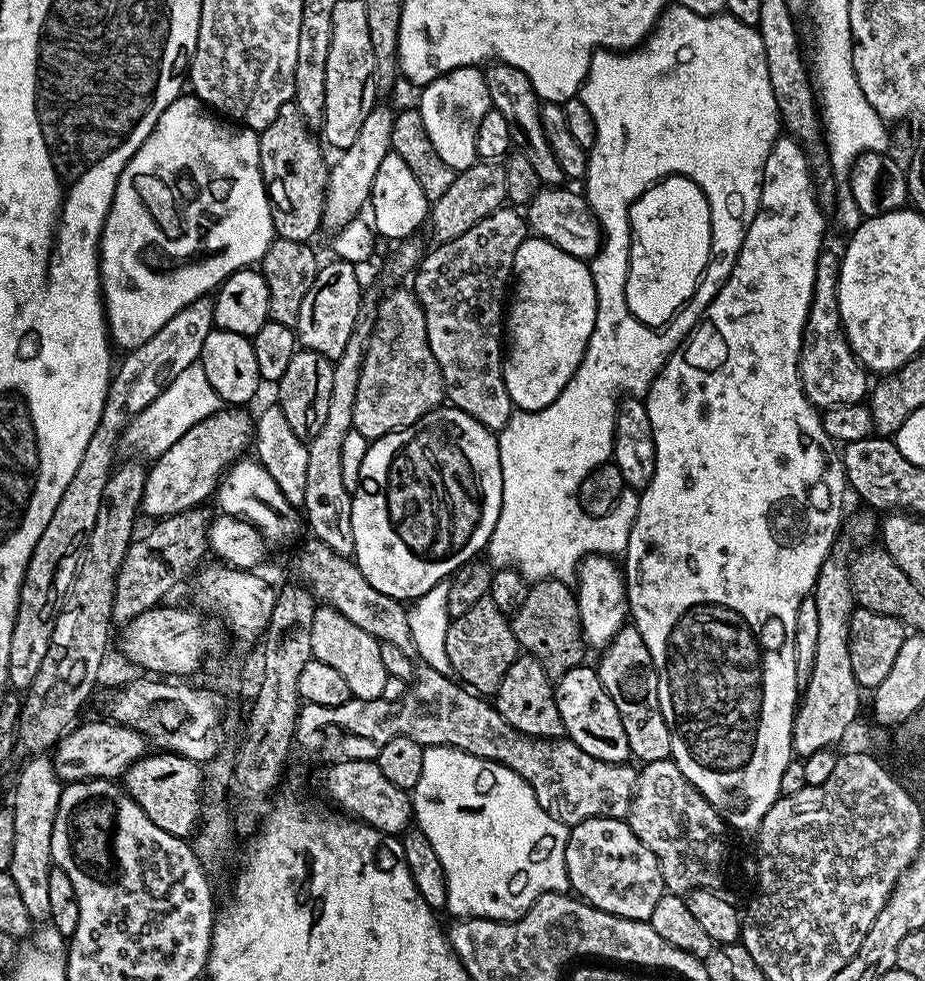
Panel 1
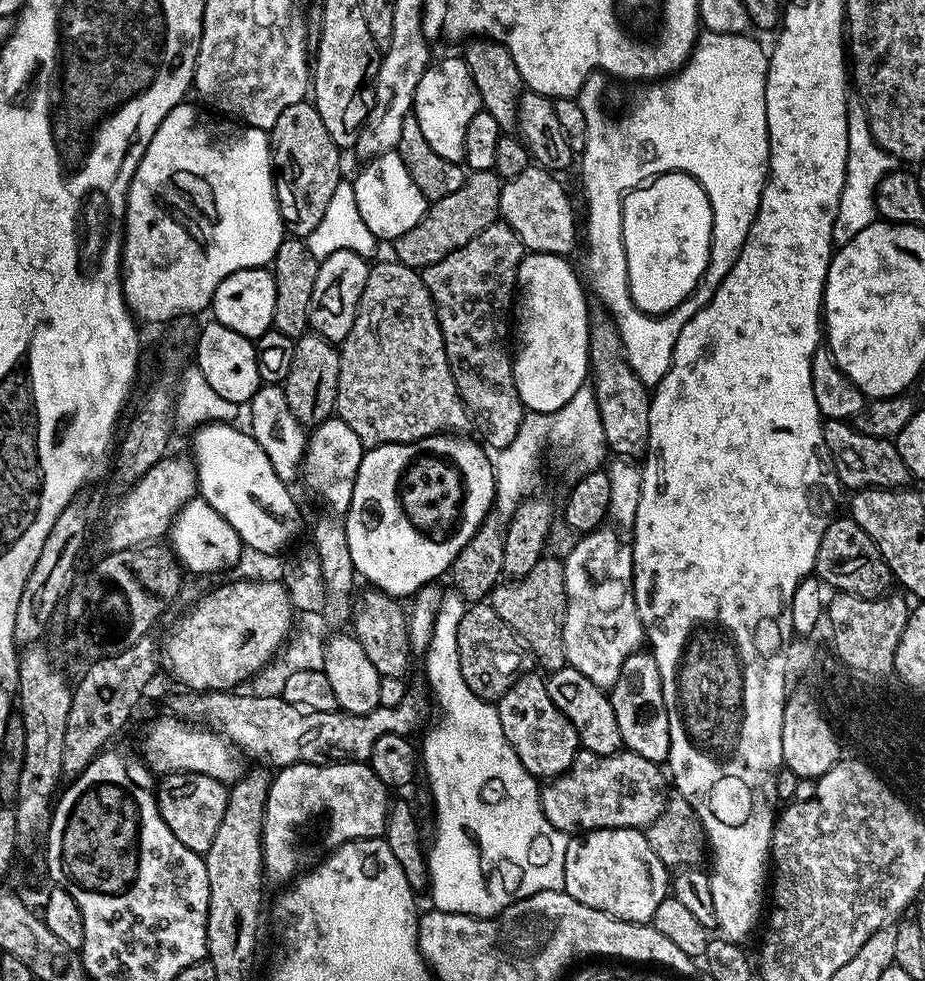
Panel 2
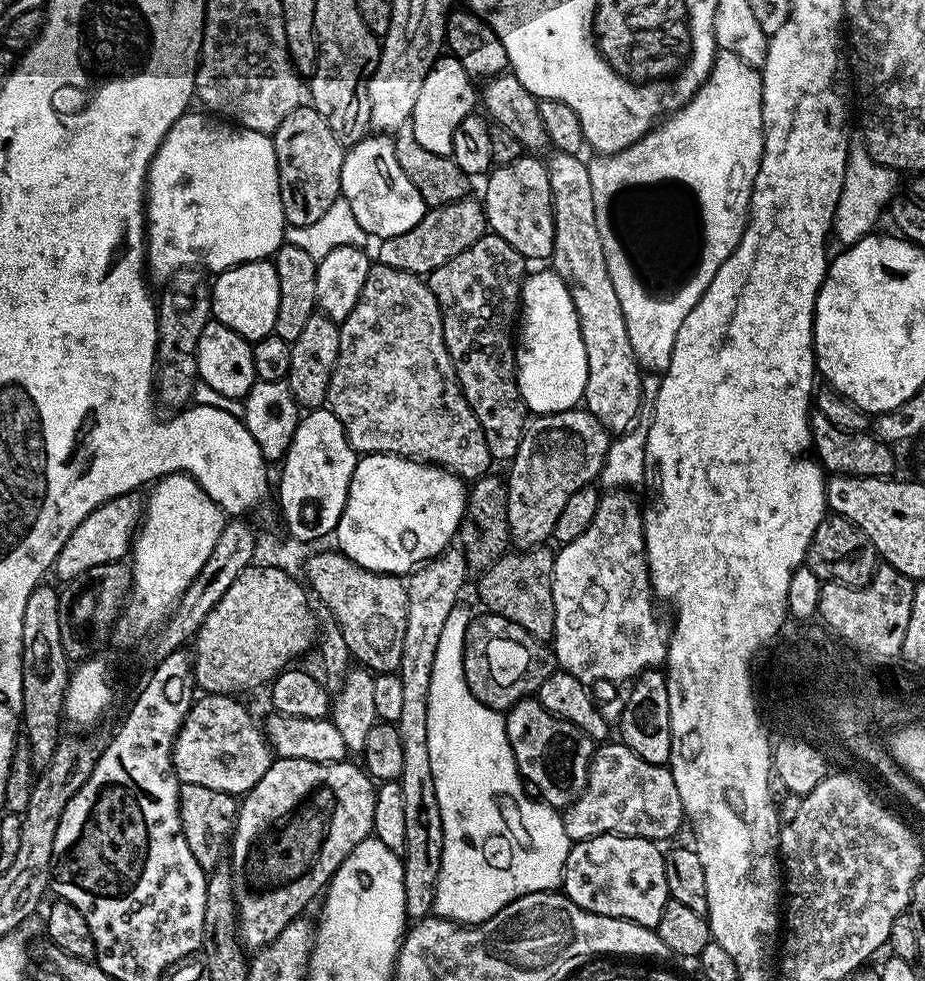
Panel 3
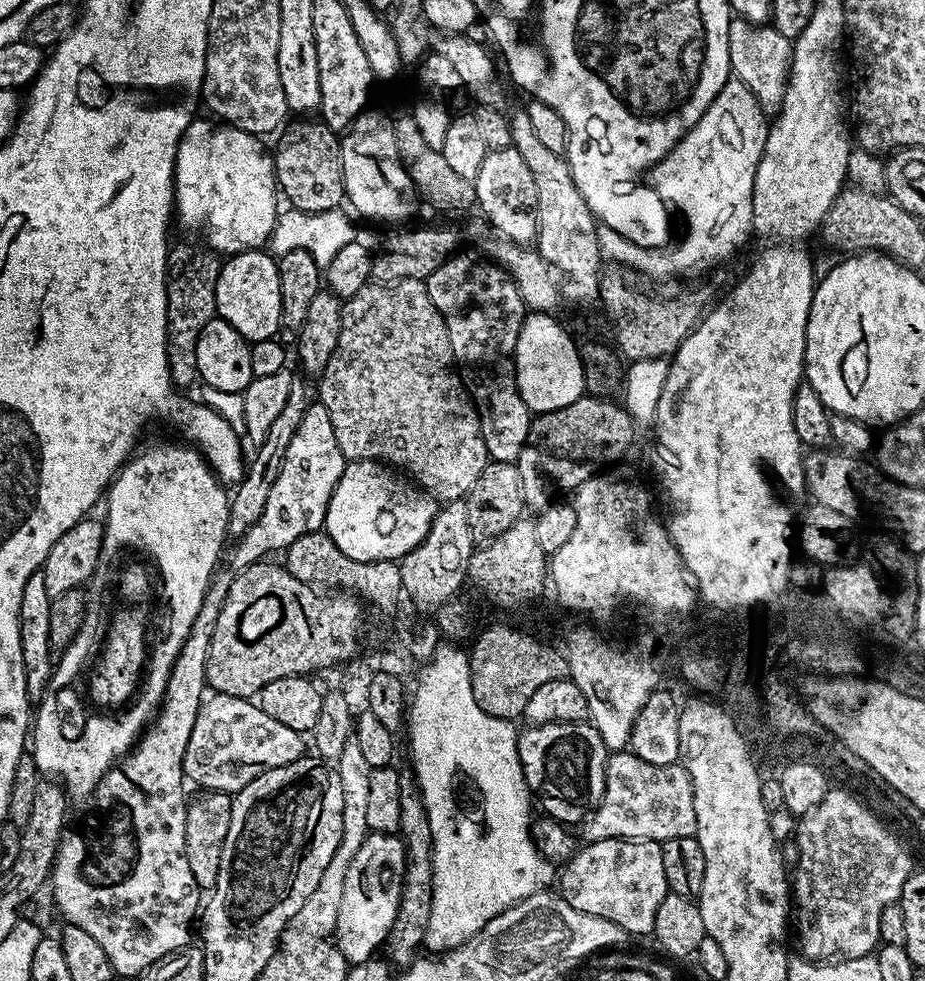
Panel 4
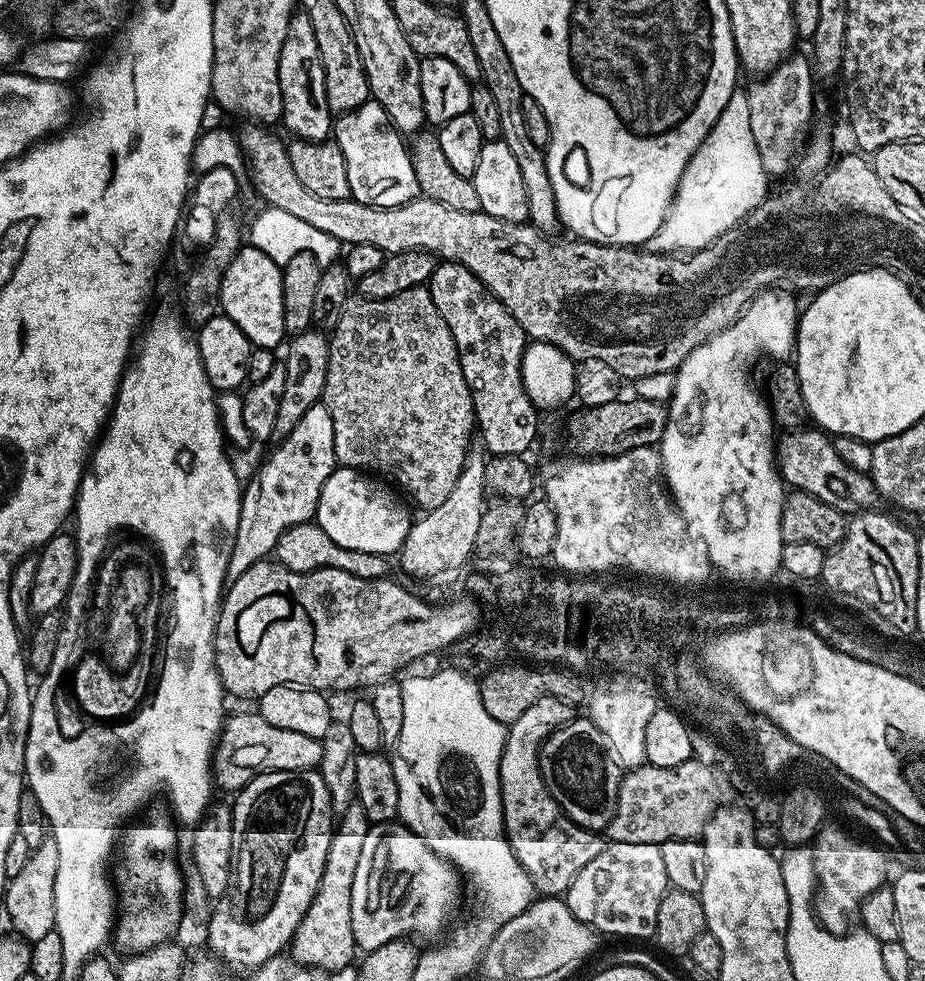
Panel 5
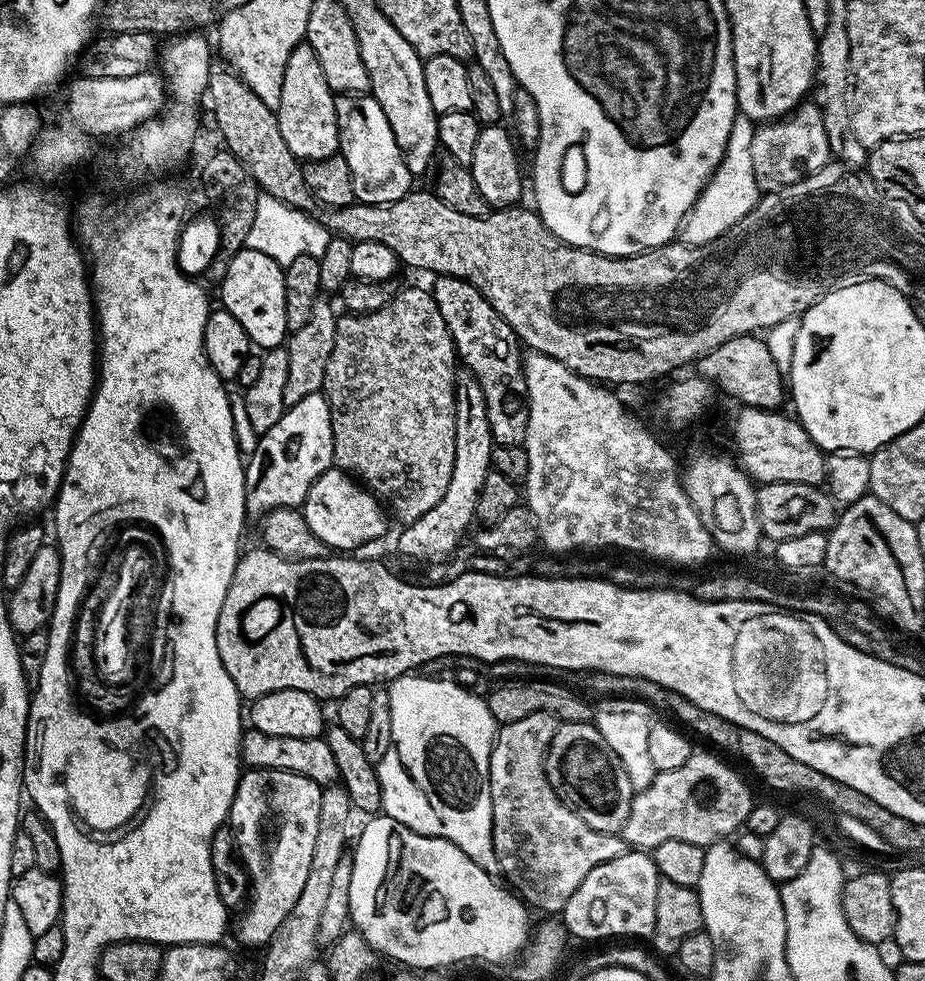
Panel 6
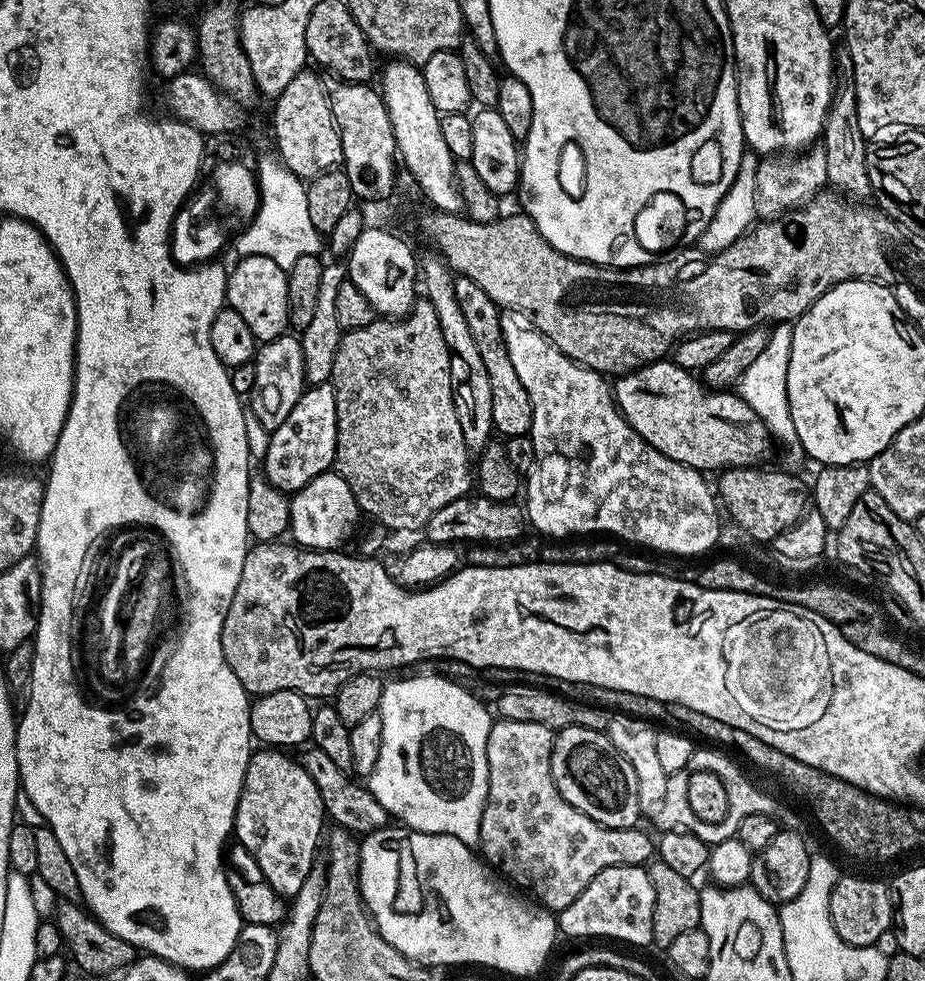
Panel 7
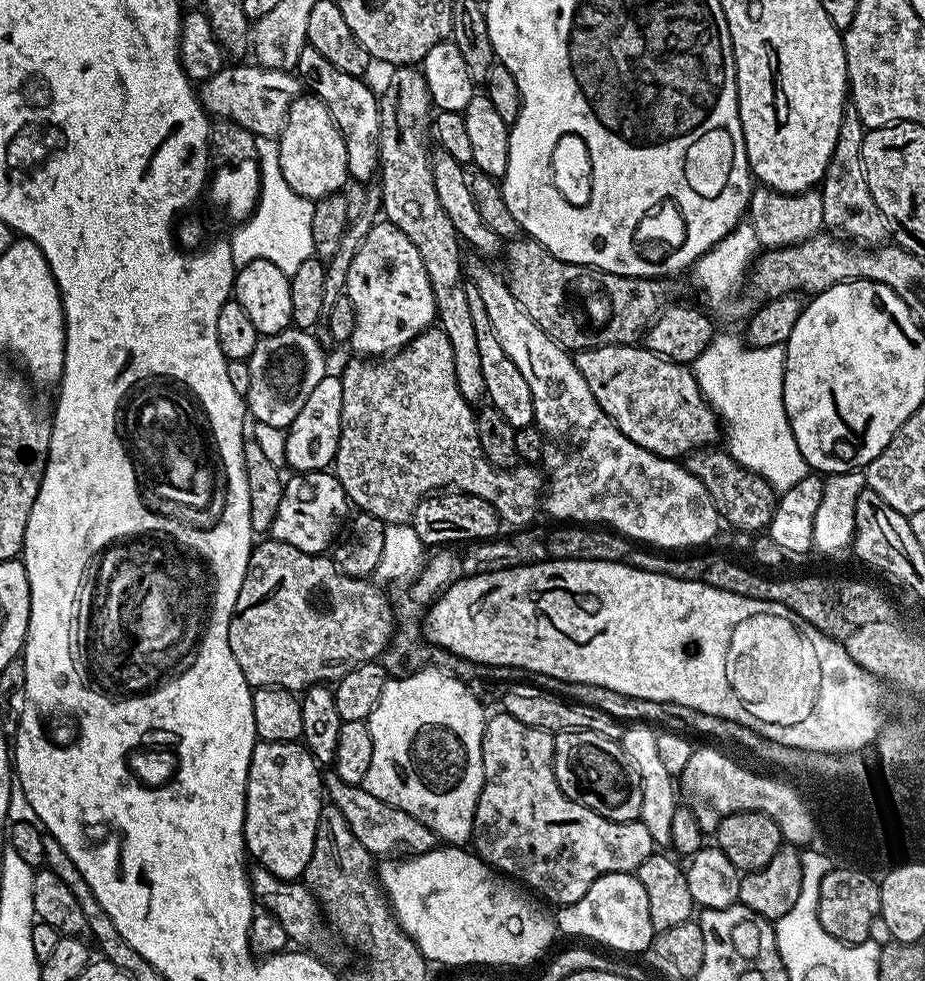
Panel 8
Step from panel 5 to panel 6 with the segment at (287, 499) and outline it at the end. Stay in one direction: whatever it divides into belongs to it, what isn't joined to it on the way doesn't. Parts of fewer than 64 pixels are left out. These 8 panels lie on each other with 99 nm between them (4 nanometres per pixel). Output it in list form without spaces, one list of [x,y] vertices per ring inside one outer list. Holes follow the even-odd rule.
[[[320,392],[294,402],[294,406],[284,409],[282,418],[270,426],[257,439],[256,448],[247,457],[244,470],[244,511],[249,517],[263,518],[273,508],[300,508],[310,486],[323,472],[333,467],[332,463],[332,419],[328,400]]]

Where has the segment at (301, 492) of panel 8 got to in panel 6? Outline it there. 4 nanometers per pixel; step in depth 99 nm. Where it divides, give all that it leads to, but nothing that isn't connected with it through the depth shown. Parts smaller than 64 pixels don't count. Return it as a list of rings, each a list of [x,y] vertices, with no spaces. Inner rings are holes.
[[[335,466],[323,472],[314,486],[310,486],[302,511],[310,530],[314,530],[314,534],[318,534],[318,538],[322,538],[322,542],[332,550],[356,550],[352,548],[360,548],[378,539],[388,528],[389,517],[381,501],[363,484]]]

